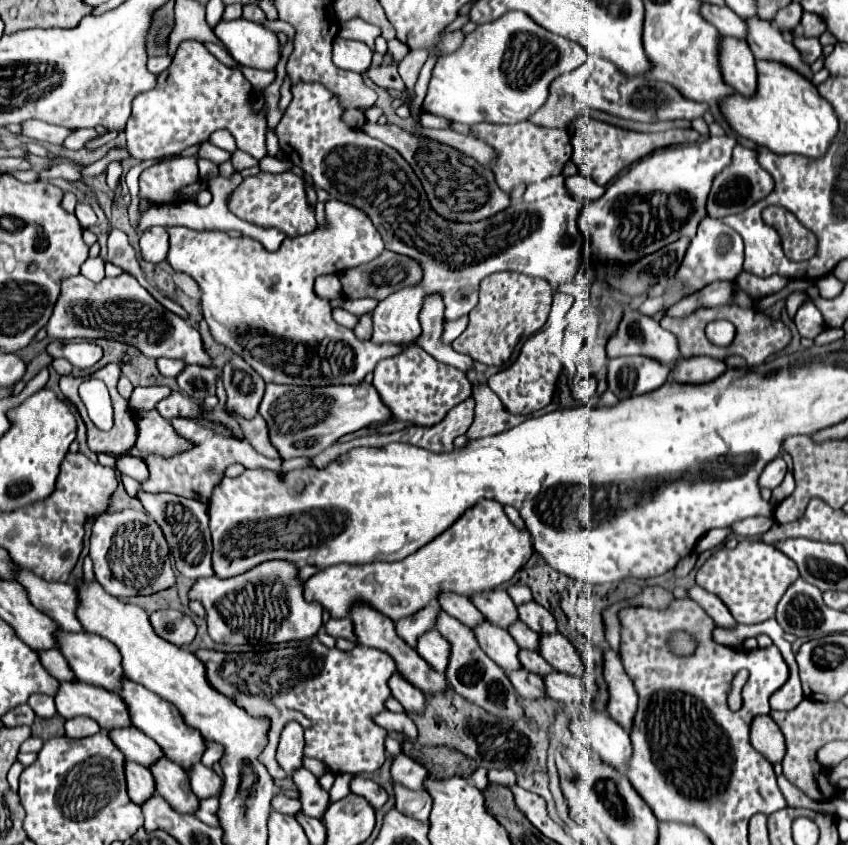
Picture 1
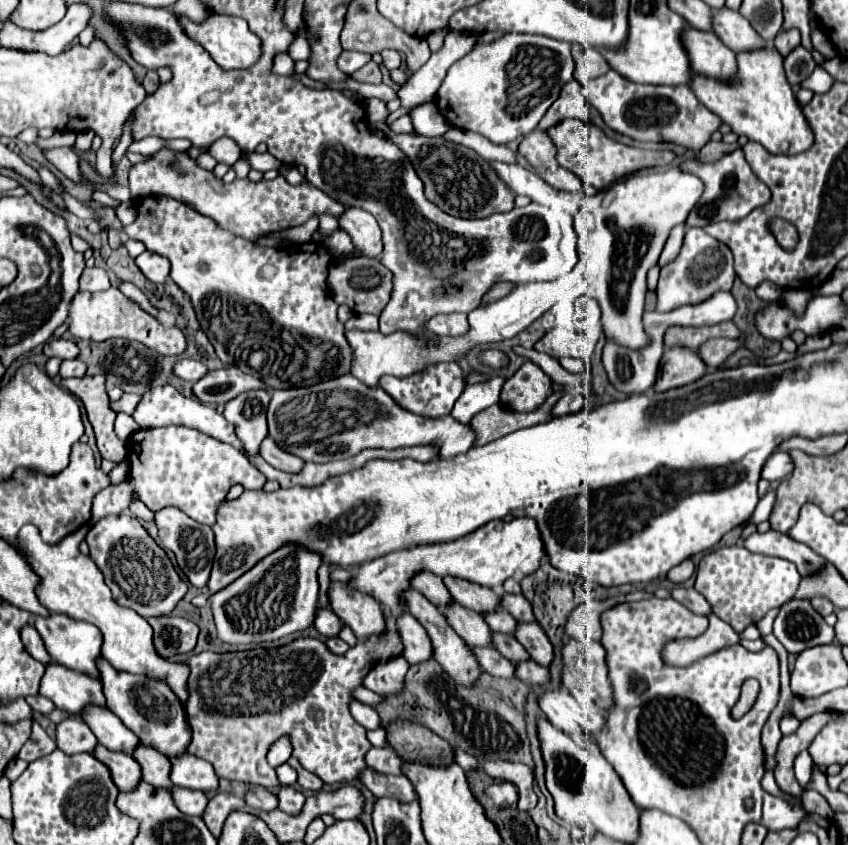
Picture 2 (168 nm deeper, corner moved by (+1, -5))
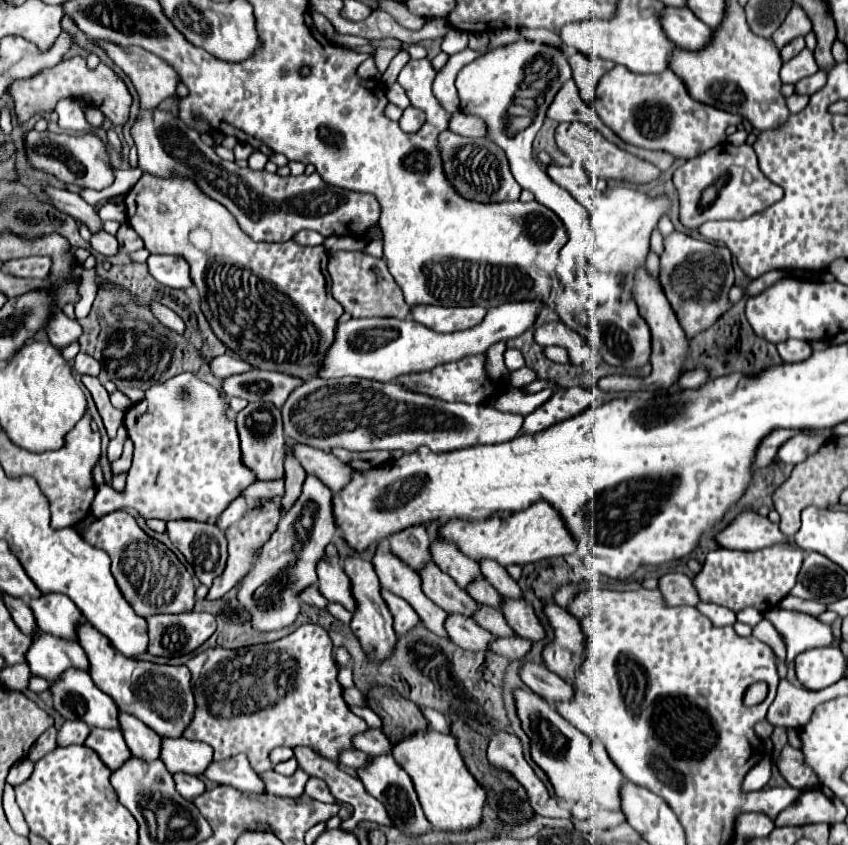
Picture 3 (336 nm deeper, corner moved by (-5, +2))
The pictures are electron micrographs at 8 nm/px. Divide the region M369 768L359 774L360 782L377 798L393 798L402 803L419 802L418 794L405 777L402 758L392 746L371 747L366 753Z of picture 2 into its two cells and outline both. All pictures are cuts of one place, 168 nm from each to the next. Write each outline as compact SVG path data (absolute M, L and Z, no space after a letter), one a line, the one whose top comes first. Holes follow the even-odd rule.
M392 746L371 747L366 753L366 763L369 769L374 769L378 773L405 776L403 771L404 762Z
M367 768L359 774L359 780L377 798L393 798L408 804L419 802L414 786L405 776L386 775Z

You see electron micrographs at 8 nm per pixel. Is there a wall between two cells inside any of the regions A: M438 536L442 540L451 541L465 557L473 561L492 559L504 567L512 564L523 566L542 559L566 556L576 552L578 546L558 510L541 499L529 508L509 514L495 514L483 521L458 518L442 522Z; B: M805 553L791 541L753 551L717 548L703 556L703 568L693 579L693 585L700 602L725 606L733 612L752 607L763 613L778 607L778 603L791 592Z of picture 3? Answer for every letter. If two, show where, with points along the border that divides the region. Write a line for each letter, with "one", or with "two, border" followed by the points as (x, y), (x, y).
A: one
B: one

